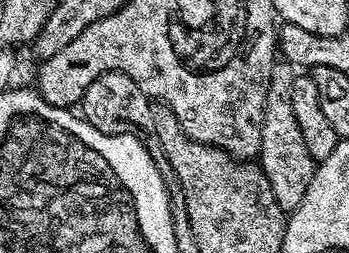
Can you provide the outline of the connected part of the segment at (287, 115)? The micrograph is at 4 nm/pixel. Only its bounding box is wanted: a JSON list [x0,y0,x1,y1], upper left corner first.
[259,60,315,212]

